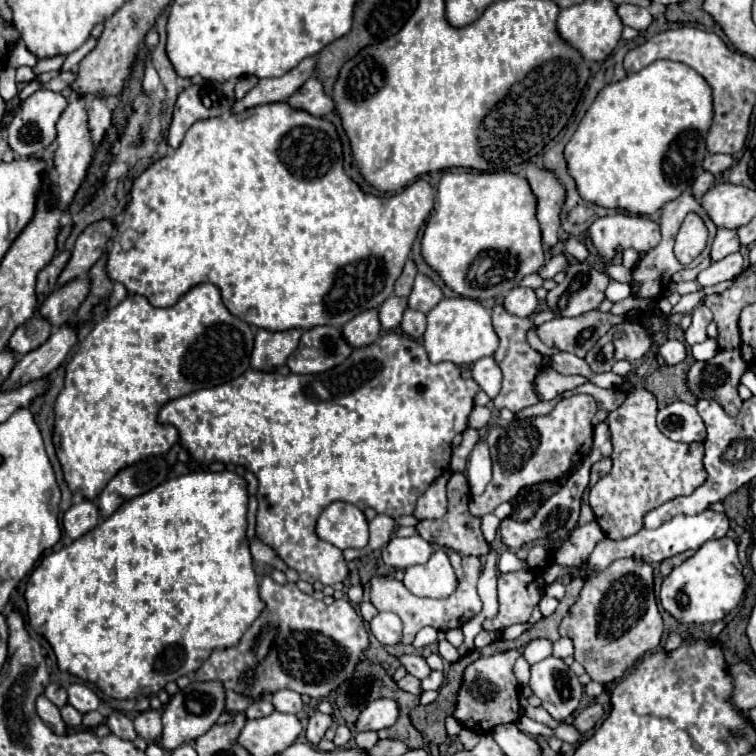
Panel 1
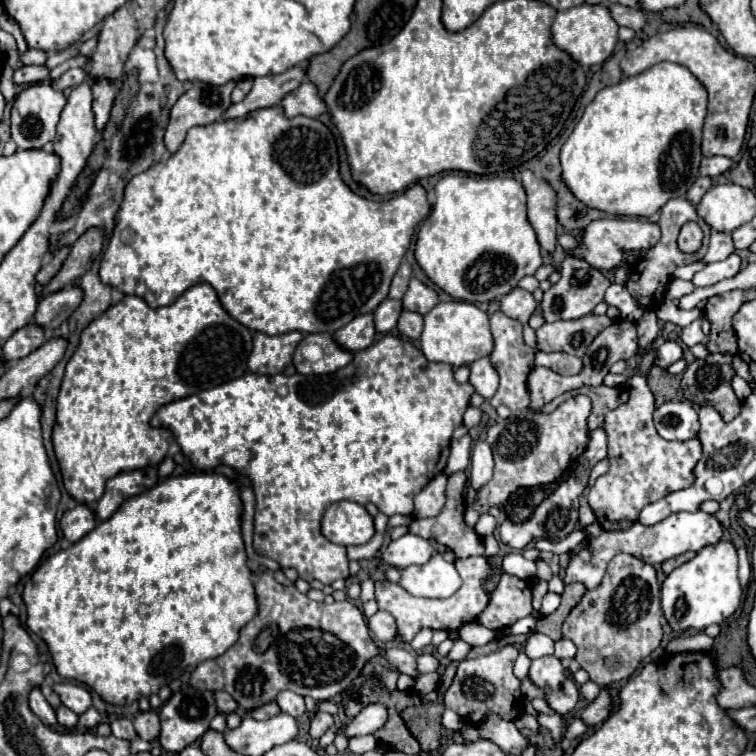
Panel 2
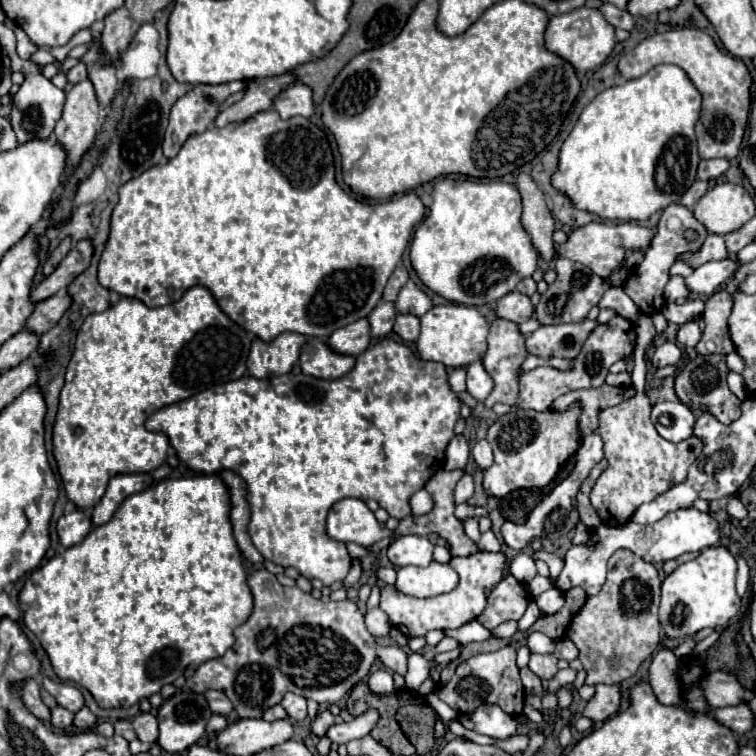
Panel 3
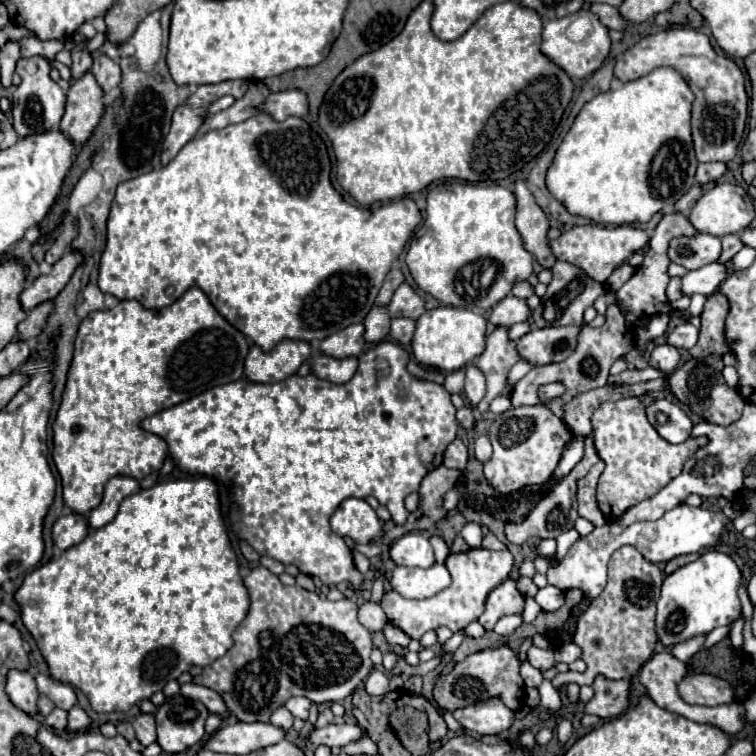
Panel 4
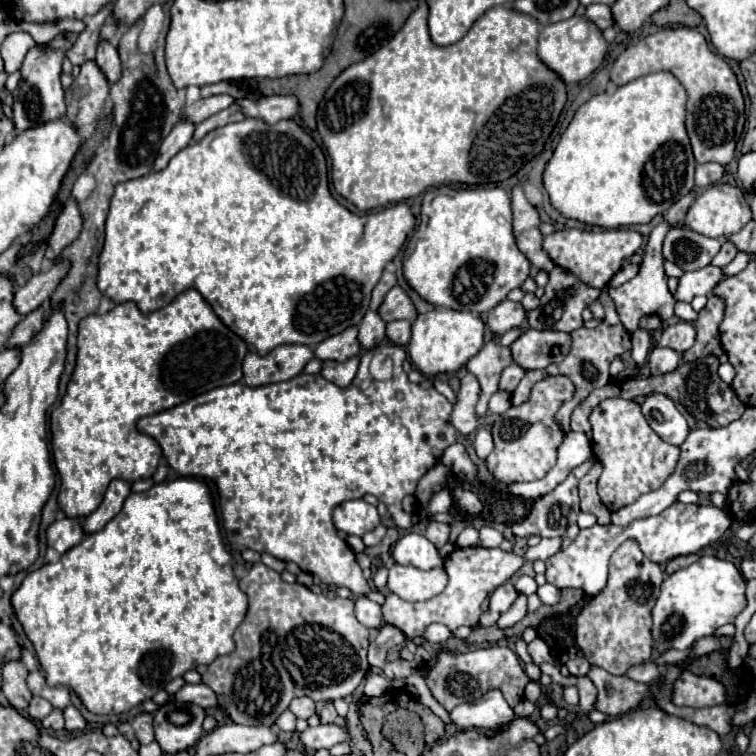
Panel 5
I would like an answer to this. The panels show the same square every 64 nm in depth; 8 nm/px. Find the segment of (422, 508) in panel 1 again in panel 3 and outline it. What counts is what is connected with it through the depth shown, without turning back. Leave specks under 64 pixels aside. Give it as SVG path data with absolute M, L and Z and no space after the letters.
M420 490L416 492L412 498L410 498L410 508L414 514L426 514L430 508L432 508L432 498L426 490Z

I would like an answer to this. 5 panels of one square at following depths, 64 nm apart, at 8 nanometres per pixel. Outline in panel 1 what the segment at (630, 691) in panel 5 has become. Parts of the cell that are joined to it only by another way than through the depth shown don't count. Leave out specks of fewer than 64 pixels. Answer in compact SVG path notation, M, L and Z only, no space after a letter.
M594 702L592 706L588 706L586 710L582 710L582 712L574 718L574 724L576 724L576 728L584 734L584 732L592 730L602 716L604 716L604 706L598 704L598 702Z

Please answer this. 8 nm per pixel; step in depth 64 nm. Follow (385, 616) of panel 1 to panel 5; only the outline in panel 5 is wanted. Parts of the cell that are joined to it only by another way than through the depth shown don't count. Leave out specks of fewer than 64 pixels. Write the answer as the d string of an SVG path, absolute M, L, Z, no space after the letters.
M366 596L356 598L354 614L356 614L358 622L364 624L366 628L380 628L380 618L382 618L380 606L376 602L372 602L370 598L366 598Z

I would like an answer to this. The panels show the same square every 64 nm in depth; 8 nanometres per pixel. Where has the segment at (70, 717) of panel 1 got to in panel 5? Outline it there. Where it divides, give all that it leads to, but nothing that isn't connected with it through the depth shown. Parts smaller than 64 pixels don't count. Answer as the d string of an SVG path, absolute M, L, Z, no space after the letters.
M52 710L42 722L40 722L44 732L60 732L64 730L64 718L62 718L62 710Z

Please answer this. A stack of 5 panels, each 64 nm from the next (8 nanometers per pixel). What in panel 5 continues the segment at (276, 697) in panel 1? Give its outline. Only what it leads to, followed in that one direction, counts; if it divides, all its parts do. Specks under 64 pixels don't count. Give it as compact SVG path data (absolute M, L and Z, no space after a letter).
M308 696L302 698L294 698L290 704L290 710L296 714L296 718L304 718L308 720L312 714L316 714L316 702Z

